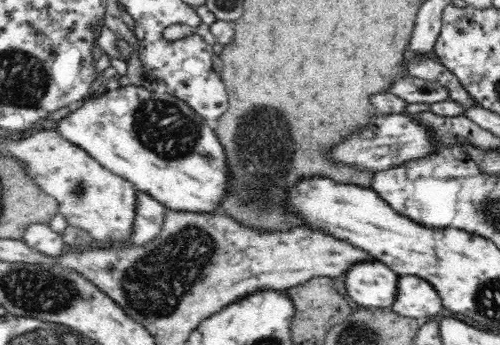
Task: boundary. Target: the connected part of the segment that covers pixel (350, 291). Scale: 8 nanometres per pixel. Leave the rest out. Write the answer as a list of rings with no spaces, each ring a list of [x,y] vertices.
[[[379,261],[358,262],[344,275],[346,293],[362,308],[389,310],[398,290],[399,276]]]

